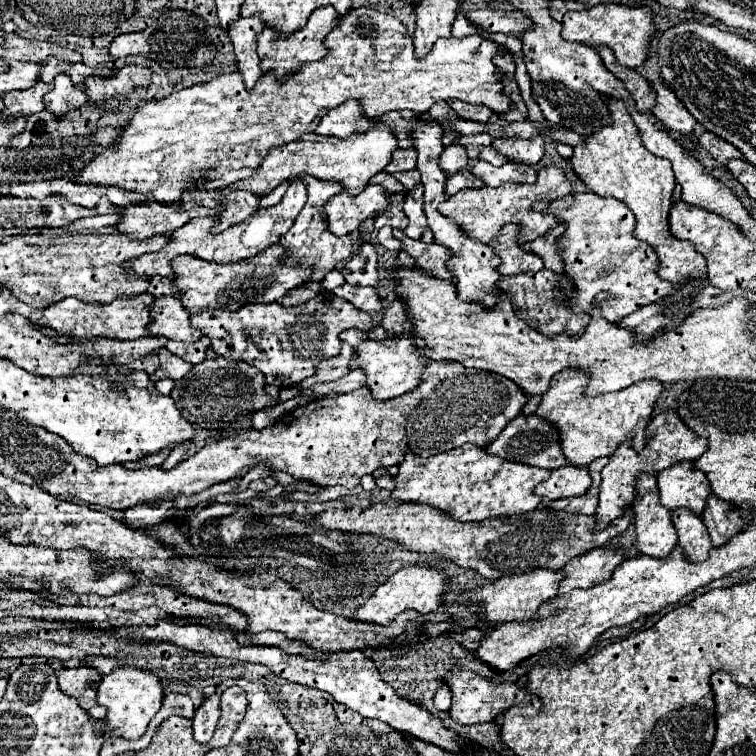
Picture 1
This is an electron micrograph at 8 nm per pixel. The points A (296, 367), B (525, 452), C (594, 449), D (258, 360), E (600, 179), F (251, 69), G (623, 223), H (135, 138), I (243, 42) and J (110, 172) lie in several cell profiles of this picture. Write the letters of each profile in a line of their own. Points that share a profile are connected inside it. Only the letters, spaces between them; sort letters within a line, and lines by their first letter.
A D
B
C
E
F I
G
H J

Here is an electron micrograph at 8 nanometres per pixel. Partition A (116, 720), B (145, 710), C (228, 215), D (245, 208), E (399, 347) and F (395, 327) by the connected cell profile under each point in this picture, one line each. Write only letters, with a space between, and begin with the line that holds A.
A B
C D
E
F

